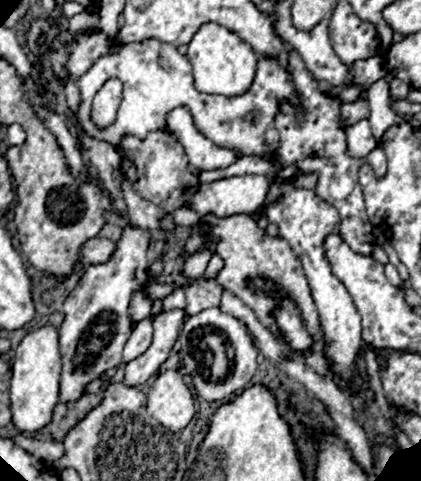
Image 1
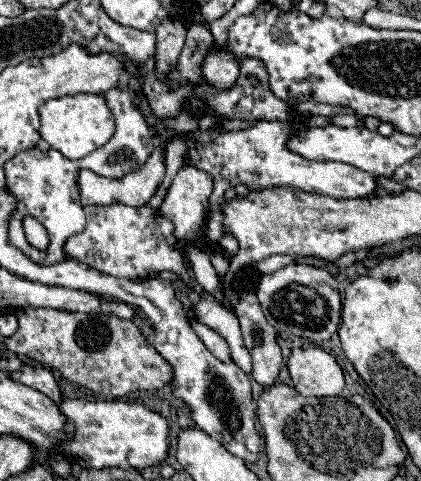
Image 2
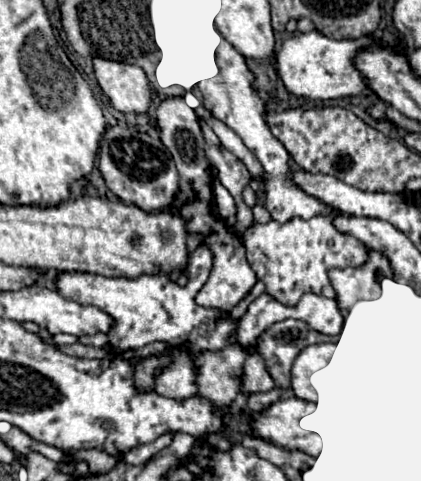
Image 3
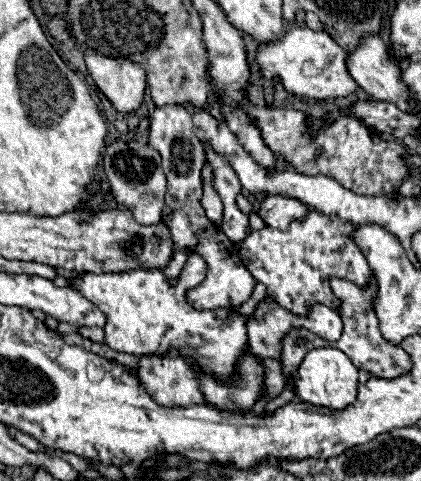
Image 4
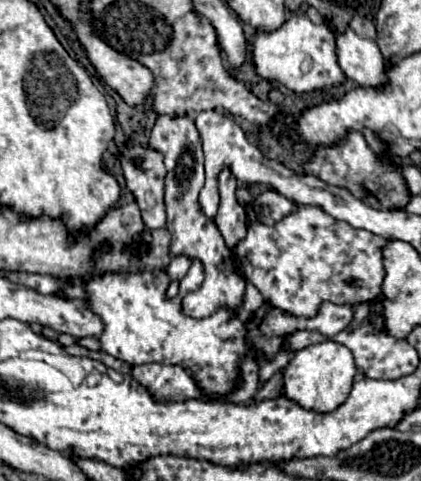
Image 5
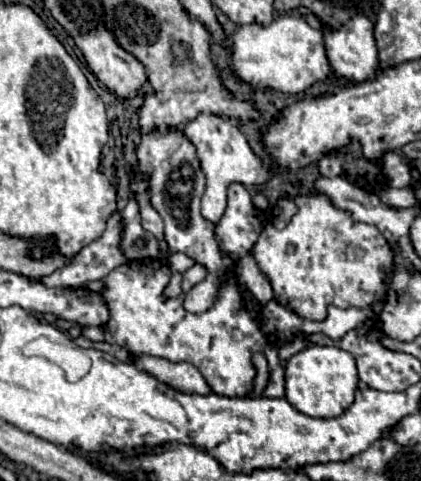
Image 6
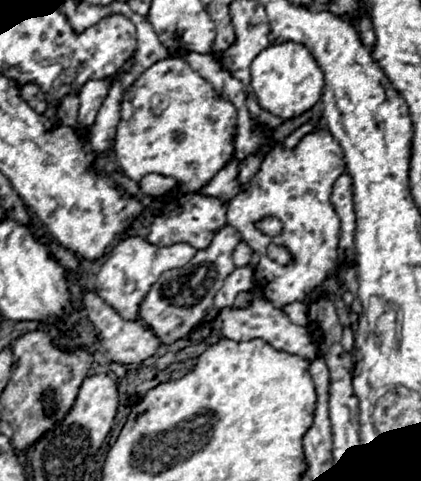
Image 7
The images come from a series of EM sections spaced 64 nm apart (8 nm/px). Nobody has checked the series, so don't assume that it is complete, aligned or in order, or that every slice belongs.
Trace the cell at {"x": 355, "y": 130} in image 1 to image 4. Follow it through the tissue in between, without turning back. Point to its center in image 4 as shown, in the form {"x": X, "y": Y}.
{"x": 169, "y": 381}

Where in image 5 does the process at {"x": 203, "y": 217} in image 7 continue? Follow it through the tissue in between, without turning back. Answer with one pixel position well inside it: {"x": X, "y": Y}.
{"x": 232, "y": 221}

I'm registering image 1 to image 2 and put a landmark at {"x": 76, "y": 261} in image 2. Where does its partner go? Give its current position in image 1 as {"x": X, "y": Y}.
{"x": 112, "y": 146}

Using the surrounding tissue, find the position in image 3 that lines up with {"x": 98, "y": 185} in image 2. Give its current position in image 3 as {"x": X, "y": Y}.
{"x": 311, "y": 311}

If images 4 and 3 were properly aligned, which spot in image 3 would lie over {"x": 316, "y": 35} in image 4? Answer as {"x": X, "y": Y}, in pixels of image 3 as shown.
{"x": 309, "y": 37}

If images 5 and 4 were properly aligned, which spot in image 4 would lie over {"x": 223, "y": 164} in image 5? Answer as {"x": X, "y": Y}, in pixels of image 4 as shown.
{"x": 224, "y": 175}

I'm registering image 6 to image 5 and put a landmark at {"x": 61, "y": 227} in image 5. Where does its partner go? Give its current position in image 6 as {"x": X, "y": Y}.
{"x": 62, "y": 231}

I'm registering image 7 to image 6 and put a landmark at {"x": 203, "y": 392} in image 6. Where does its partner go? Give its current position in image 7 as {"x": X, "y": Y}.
{"x": 349, "y": 179}

